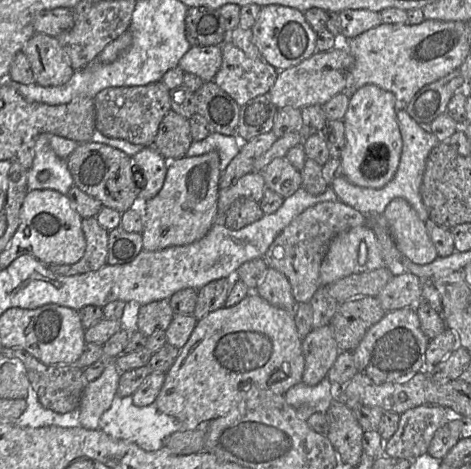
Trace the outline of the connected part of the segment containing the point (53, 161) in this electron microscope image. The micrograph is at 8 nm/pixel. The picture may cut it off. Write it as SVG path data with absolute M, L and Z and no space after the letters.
M42 133L35 139L35 157L27 171L28 191L53 189L67 194L74 185L66 159L60 158L50 146L50 136Z

